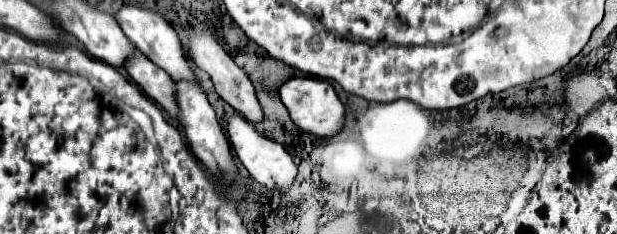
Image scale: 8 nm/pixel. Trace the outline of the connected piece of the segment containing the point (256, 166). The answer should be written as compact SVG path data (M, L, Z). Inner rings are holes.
M232 113L232 115L226 119L226 123L228 123L228 127L226 127L226 131L228 131L228 141L230 141L232 149L236 151L240 163L248 169L250 177L252 177L254 181L262 183L262 185L268 187L268 189L286 191L286 189L292 185L292 181L296 179L296 173L298 173L298 169L296 169L292 157L286 153L286 149L284 149L280 143L276 143L276 141L268 139L266 135L262 135L262 133L256 129L256 125L250 123L248 119L244 119L240 113Z

